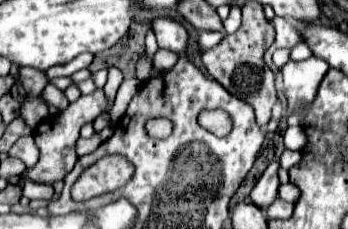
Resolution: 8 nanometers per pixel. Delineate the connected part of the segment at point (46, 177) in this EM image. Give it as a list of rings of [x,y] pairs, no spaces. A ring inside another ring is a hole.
[[[95,91],[91,95],[81,95],[75,103],[71,103],[65,111],[59,111],[55,117],[47,117],[43,119],[37,127],[35,127],[35,143],[41,151],[41,159],[39,163],[33,167],[33,169],[27,169],[23,175],[29,177],[31,181],[37,181],[37,183],[49,183],[53,185],[55,181],[63,179],[75,165],[77,161],[77,153],[75,153],[75,143],[79,139],[79,129],[85,125],[85,123],[93,123],[101,113],[103,109],[107,107],[107,99],[103,95],[103,91]]]

